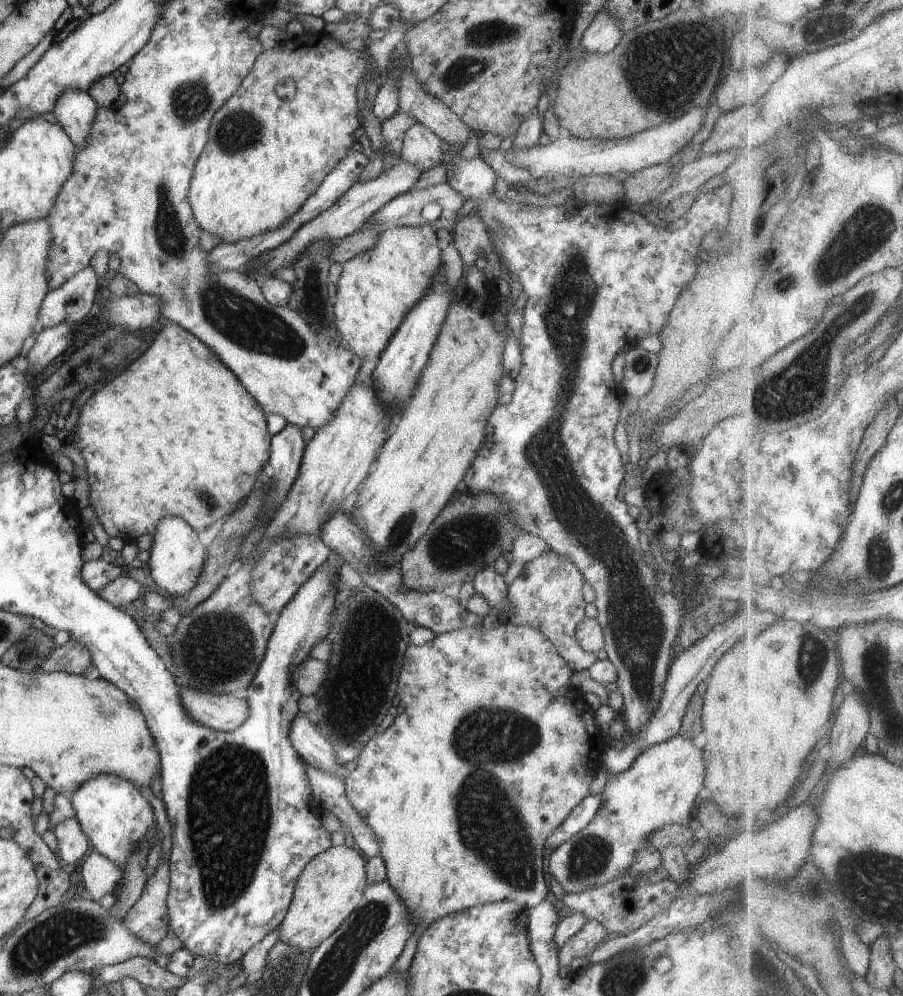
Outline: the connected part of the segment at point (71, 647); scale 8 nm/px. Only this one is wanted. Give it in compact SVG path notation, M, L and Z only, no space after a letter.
M70 639L66 644L60 645L41 664L40 670L47 673L67 672L84 675L93 666L88 649L81 642Z

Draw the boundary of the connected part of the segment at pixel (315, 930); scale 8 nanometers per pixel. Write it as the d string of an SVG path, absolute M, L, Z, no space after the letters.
M332 845L308 862L297 880L286 916L280 923L278 942L310 953L336 932L363 898L363 890L369 883L365 862L366 858L361 852L345 845Z

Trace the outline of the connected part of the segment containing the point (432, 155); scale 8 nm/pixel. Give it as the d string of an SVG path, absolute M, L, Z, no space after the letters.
M416 124L405 134L399 158L419 166L422 171L438 166L445 158L443 140L424 125Z

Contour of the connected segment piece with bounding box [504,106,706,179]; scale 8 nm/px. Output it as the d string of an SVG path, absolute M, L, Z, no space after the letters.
M696 106L688 110L684 116L672 122L664 122L628 138L619 139L577 139L570 134L563 134L558 140L540 146L517 150L513 146L504 155L508 162L526 169L534 178L544 178L553 172L557 176L566 175L614 175L616 172L636 172L660 163L668 163L670 158L678 154L694 134L704 124L706 106Z

